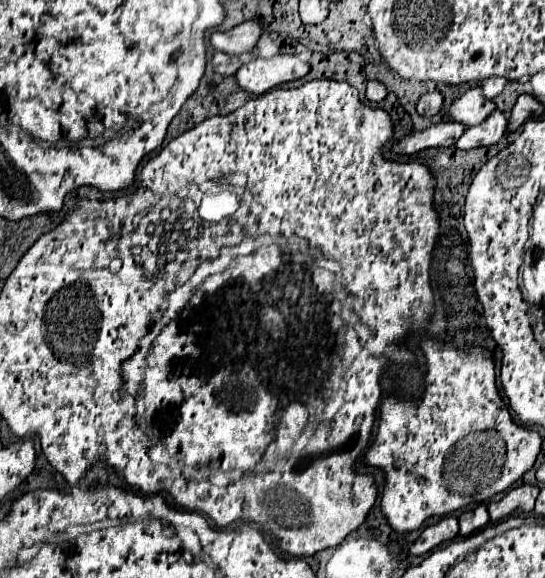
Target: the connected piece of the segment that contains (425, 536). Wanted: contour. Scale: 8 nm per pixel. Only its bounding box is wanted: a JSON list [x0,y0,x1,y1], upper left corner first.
[410,517,458,555]

